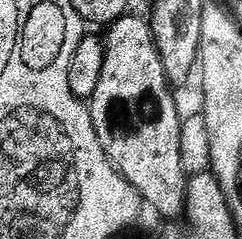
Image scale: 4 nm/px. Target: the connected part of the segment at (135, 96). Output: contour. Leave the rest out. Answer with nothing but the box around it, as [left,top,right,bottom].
[90,16,189,220]

